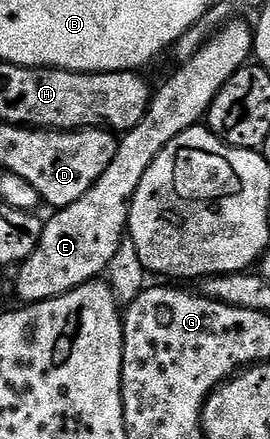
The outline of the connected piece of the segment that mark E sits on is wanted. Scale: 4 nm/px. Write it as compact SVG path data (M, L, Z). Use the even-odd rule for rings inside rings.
M246 19L232 20L211 35L206 45L200 47L196 55L192 55L192 59L181 62L177 66L178 70L159 89L157 86L156 92L150 98L150 106L144 119L140 119L136 127L121 134L118 150L108 171L104 171L104 175L100 175L100 179L96 179L94 186L83 197L76 199L76 203L57 210L53 214L55 217L43 224L40 243L36 251L32 251L29 259L23 261L17 270L17 273L19 272L18 293L23 297L21 299L23 302L33 303L59 297L62 293L72 291L84 283L101 278L107 272L109 264L112 263L112 257L116 255L122 239L127 236L130 204L136 195L136 187L140 187L140 179L144 179L144 171L152 167L156 155L160 155L160 151L164 151L164 147L168 147L168 143L172 143L176 135L188 131L194 125L203 124L216 95L220 95L224 83L228 83L228 79L232 79L232 75L236 75L236 71L240 71L243 65L251 60L253 52L254 30L251 22Z

